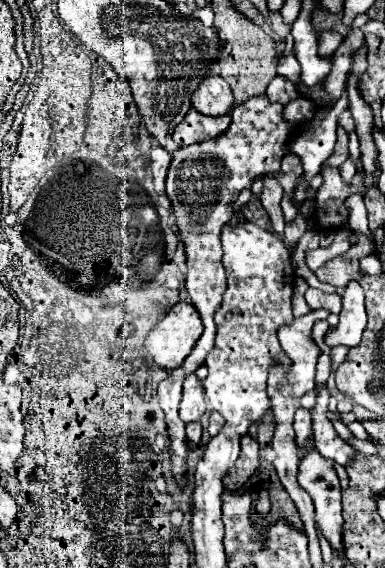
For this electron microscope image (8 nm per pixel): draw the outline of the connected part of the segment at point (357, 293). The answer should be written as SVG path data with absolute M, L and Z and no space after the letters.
M350 282L342 294L342 312L340 324L326 336L328 346L348 346L354 348L362 340L366 324L366 310L364 310L364 290L358 282Z

